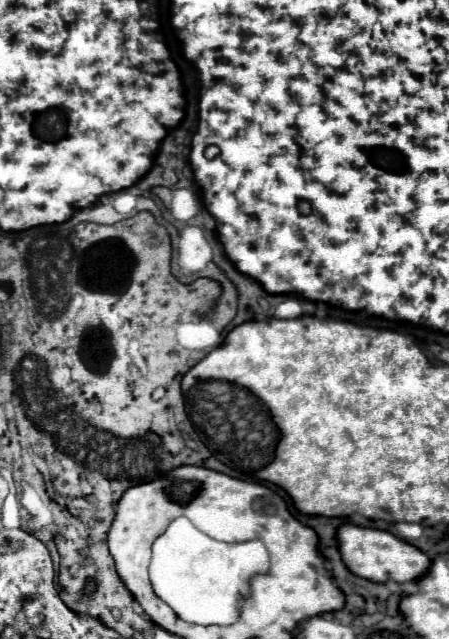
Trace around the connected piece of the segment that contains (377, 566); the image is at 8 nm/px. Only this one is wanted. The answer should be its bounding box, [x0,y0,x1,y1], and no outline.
[337,525,431,583]

